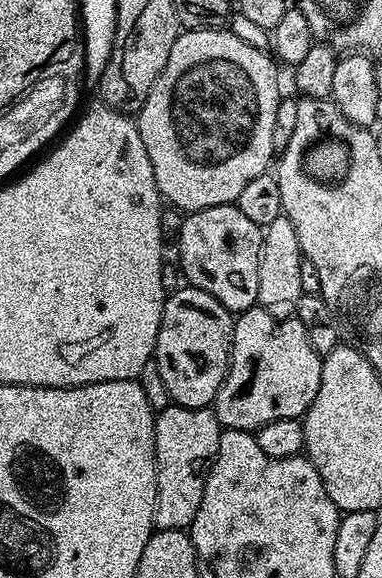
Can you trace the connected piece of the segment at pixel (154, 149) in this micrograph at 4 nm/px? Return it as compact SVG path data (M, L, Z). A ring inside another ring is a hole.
M187 29L173 41L165 69L161 69L143 108L137 112L141 141L145 141L145 153L149 153L149 165L153 165L157 189L166 202L168 199L183 213L234 204L241 189L253 177L264 174L270 163L272 166L277 151L273 145L273 125L281 98L278 69L276 60L264 48L245 45L230 29Z

